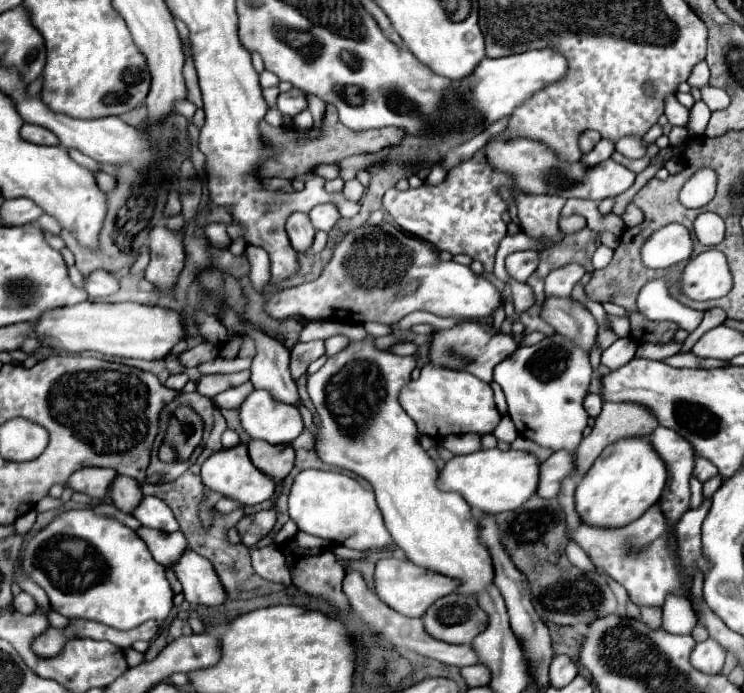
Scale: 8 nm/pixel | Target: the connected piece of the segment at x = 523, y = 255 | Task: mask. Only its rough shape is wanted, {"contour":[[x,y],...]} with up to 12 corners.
{"contour":[[537,250],[507,256],[511,278],[525,282],[539,262]]}

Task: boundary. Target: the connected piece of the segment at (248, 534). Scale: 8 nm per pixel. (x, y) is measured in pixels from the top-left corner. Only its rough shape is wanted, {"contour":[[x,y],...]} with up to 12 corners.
{"contour":[[277,510],[241,518],[237,530],[249,548],[273,530]]}

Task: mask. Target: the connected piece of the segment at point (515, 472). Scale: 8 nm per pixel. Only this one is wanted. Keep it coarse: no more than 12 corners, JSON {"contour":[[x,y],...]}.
{"contour":[[513,448],[451,458],[437,486],[479,512],[535,496],[541,462]]}

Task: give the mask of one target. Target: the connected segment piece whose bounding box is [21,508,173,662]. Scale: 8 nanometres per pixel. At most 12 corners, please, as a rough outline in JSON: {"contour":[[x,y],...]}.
{"contour":[[63,512],[21,564],[67,618],[117,630],[157,620],[165,568],[121,522]]}

